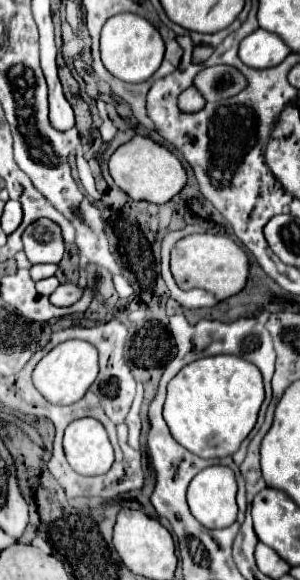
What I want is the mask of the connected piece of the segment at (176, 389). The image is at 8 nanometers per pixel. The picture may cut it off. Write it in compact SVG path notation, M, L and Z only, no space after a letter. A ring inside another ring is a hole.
M214 355L186 365L168 383L164 419L172 437L182 447L204 459L220 459L236 453L240 443L254 429L262 401L264 385L256 365L236 355Z

